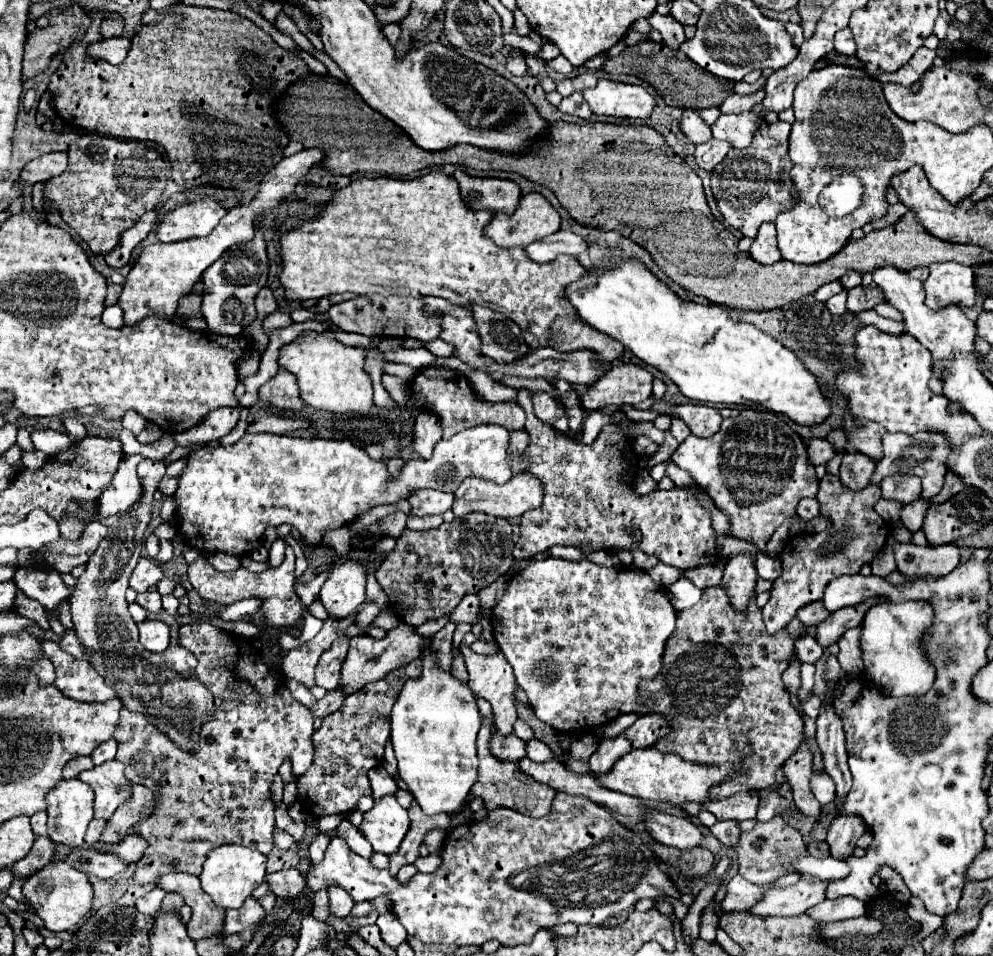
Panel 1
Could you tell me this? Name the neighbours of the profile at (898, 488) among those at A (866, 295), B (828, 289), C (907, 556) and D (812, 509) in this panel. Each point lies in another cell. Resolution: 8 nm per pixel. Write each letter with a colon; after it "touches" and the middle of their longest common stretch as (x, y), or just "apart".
A: apart
B: apart
C: apart
D: apart

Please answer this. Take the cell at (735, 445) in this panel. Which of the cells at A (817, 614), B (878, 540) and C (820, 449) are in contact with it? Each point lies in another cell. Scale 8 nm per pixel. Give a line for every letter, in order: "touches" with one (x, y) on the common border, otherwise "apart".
A: apart
B: touches (817, 489)
C: touches (808, 455)

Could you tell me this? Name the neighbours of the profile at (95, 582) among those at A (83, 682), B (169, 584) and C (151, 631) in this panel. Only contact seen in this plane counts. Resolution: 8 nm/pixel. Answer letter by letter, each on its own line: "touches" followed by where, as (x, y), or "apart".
A: touches (101, 677)
B: apart
C: touches (142, 644)

